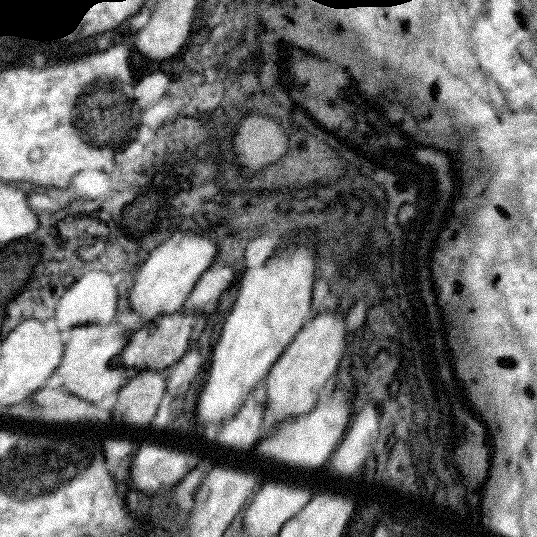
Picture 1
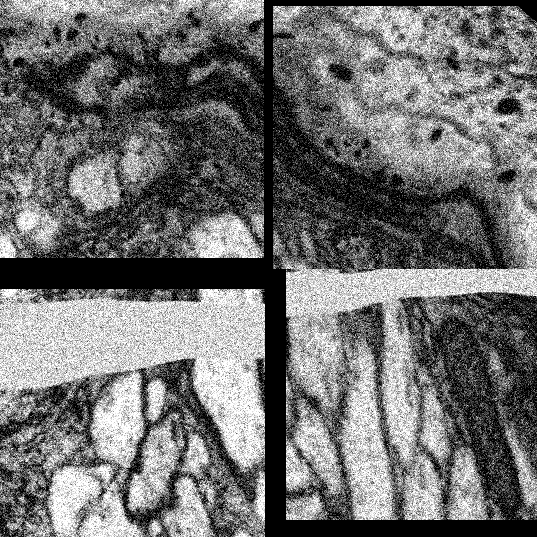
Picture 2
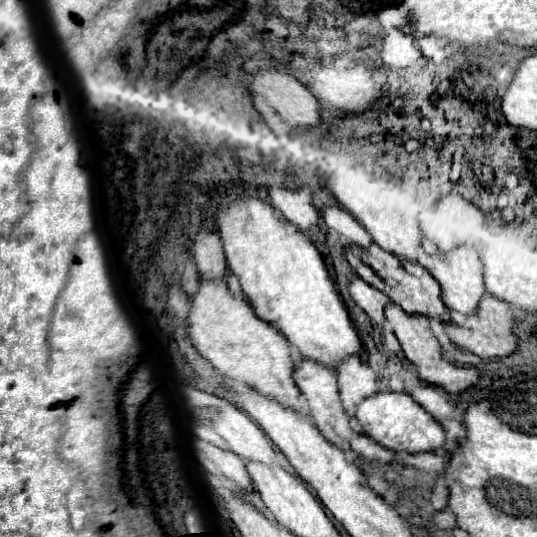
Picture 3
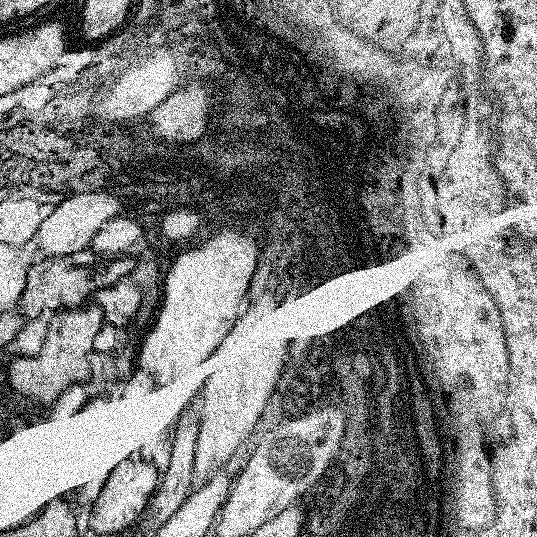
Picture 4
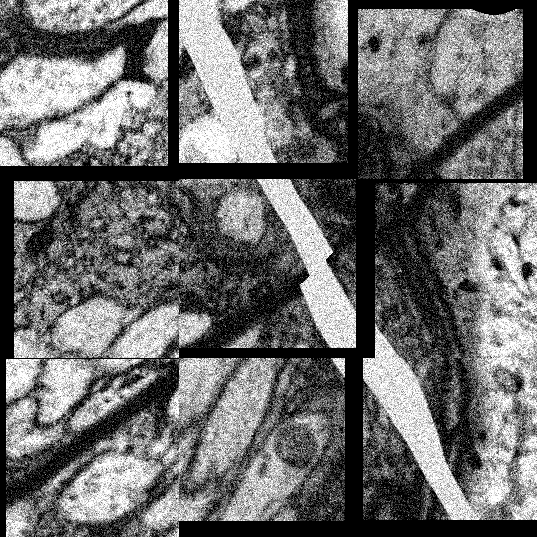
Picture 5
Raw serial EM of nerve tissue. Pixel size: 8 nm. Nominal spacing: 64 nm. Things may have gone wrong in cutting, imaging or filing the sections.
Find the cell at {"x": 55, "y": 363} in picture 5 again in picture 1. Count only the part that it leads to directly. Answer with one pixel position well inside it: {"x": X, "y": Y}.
{"x": 86, "y": 370}

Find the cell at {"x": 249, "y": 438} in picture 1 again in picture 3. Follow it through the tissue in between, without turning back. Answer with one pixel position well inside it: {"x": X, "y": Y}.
{"x": 317, "y": 383}

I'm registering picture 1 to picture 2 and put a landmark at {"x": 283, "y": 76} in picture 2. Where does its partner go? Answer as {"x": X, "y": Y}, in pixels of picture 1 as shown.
{"x": 452, "y": 194}

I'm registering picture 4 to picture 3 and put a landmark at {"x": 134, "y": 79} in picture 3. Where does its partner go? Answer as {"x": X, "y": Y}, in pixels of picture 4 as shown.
{"x": 333, "y": 92}

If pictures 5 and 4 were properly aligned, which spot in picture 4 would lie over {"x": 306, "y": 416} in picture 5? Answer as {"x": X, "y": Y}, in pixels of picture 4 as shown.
{"x": 304, "y": 424}

